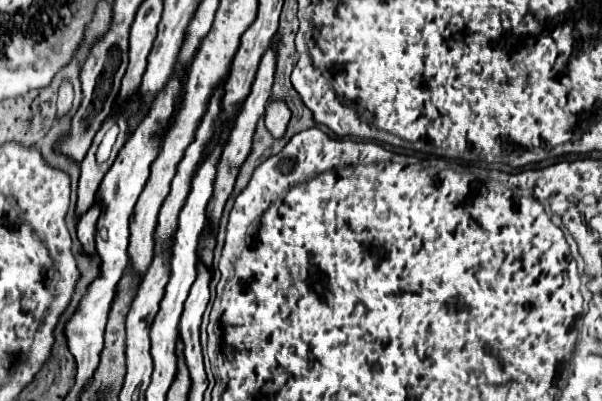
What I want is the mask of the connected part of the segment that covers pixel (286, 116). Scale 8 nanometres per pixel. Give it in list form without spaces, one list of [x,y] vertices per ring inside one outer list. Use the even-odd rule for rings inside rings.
[[[270,99],[266,105],[266,115],[264,115],[266,127],[268,131],[280,139],[286,131],[286,125],[290,121],[290,109],[286,105],[286,101],[278,101],[278,99]]]

